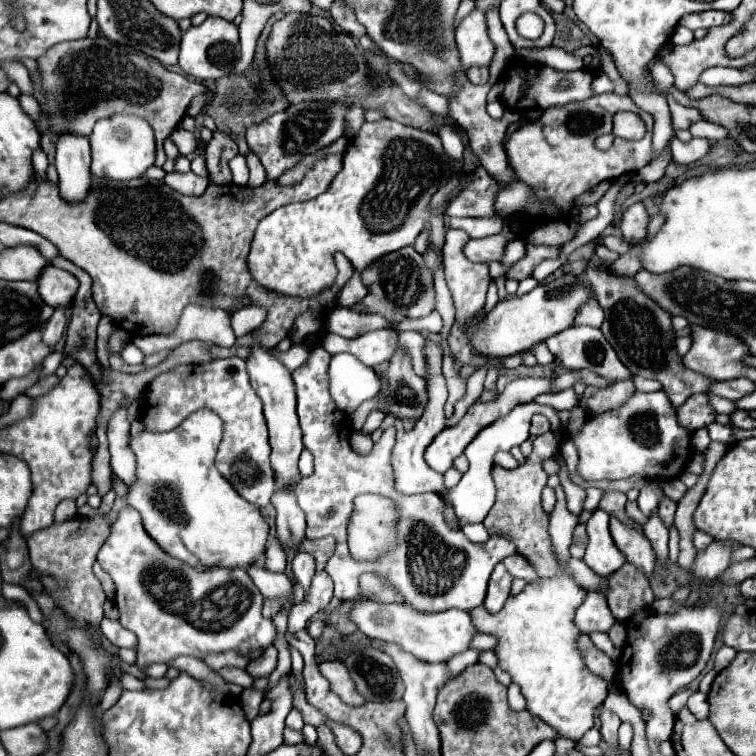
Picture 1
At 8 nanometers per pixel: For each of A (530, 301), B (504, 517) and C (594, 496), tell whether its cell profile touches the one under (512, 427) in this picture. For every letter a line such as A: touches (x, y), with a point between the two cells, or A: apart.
A: apart
B: touches (495, 493)
C: apart

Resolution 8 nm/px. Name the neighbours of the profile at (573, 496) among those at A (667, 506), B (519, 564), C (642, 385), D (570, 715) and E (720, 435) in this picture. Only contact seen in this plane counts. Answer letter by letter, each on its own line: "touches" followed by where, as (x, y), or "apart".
A: apart
B: apart
C: apart
D: touches (565, 502)
E: apart

